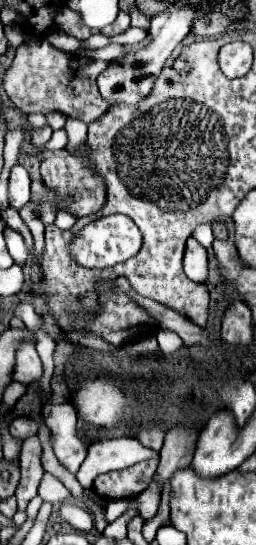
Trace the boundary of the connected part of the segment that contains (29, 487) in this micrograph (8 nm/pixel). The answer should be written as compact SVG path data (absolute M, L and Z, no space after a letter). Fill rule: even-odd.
M38 436L26 438L22 444L22 452L20 452L20 486L16 490L16 498L18 498L18 510L26 510L28 502L36 496L40 478L44 474L44 468L40 464L40 456L42 456L42 446Z

